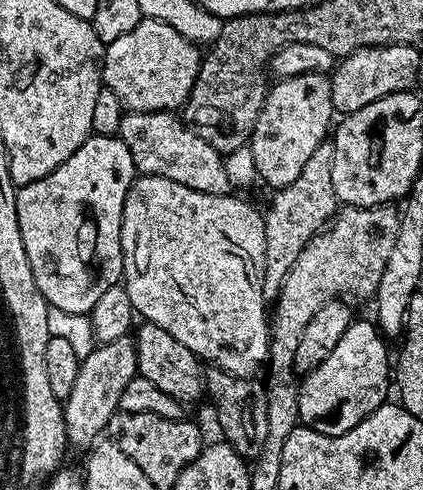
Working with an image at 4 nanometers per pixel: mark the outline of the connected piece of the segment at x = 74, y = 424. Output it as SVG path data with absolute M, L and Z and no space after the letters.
M129 335L119 337L115 341L98 343L94 347L92 353L81 361L79 377L75 377L75 386L63 401L70 448L88 449L97 442L102 432L108 428L111 417L121 406L123 389L127 389L127 384L136 378L137 344Z

